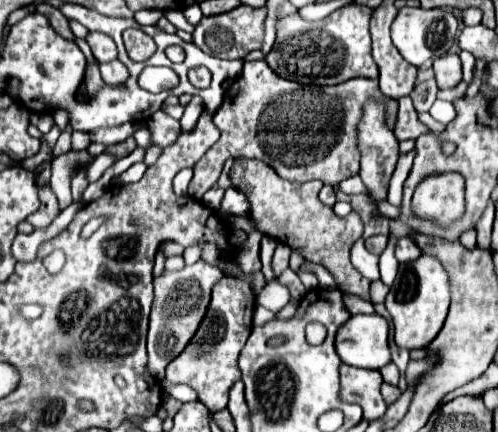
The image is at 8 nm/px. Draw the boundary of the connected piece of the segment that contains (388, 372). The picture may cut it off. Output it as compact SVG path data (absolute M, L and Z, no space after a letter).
M392 362L392 364L386 364L384 368L380 368L380 374L382 374L384 382L388 382L388 384L392 384L392 386L396 386L396 384L398 384L400 372L398 372L398 368L396 368L396 364L394 364L394 362Z

